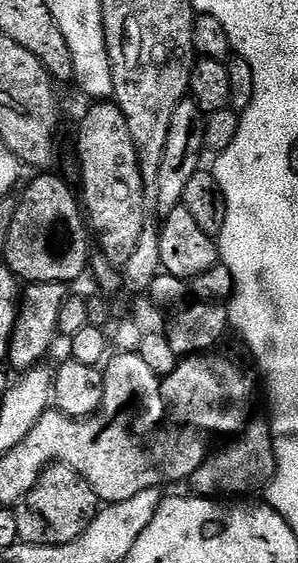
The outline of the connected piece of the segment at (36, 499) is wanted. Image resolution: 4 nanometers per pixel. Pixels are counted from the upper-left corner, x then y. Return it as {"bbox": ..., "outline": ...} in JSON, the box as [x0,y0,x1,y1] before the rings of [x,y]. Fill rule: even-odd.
{"bbox":[20,462,102,546],"outline":[[[58,462],[41,474],[40,485],[26,499],[27,506],[28,515],[23,515],[20,527],[21,539],[30,546],[65,546],[83,536],[102,503],[92,485],[73,466]]]}

